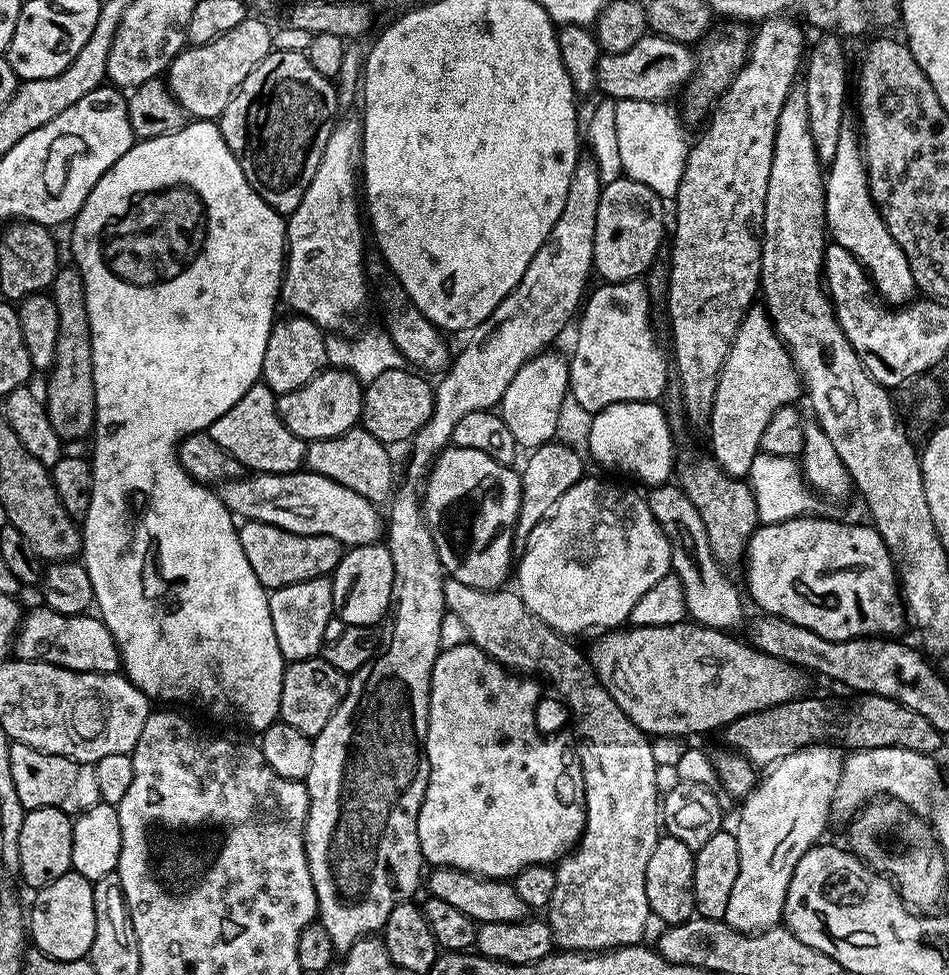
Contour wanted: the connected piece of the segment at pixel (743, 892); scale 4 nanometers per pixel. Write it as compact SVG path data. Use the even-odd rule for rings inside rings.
M828 742L810 744L799 748L794 754L782 758L771 765L768 772L740 805L740 817L736 820L734 831L738 842L738 879L734 882L734 891L730 893L730 902L726 906L724 923L735 932L765 932L781 923L786 902L786 890L790 890L790 878L794 878L794 866L798 858L806 854L821 839L828 816L832 809L832 799L836 797L840 775L844 769L844 756L839 747Z

